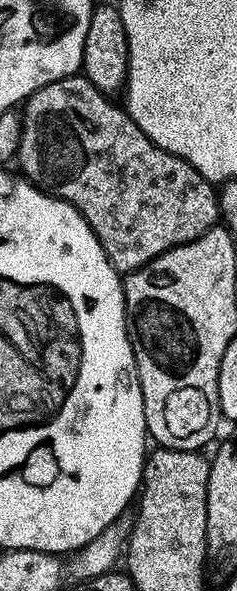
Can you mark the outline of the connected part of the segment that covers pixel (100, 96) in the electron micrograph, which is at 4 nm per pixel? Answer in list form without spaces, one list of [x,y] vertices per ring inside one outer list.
[[[80,73],[72,74],[69,78],[63,80],[55,80],[51,84],[47,84],[43,88],[39,88],[30,98],[25,99],[23,103],[23,113],[21,114],[21,139],[17,148],[16,165],[21,165],[20,173],[24,175],[28,181],[34,186],[38,186],[44,194],[50,194],[53,198],[63,200],[67,204],[71,204],[83,216],[83,220],[87,220],[87,224],[95,232],[95,236],[99,240],[99,244],[103,248],[103,252],[107,256],[117,273],[124,276],[132,274],[141,266],[146,266],[151,260],[155,260],[163,252],[167,252],[176,246],[187,244],[191,240],[195,240],[199,236],[203,236],[203,232],[207,232],[212,226],[218,225],[219,222],[219,194],[215,189],[214,183],[192,166],[186,158],[181,158],[177,154],[172,154],[161,149],[153,143],[153,139],[148,138],[145,133],[133,122],[128,109],[122,108],[120,105],[113,106],[114,99],[110,95],[100,91],[88,78]]]

